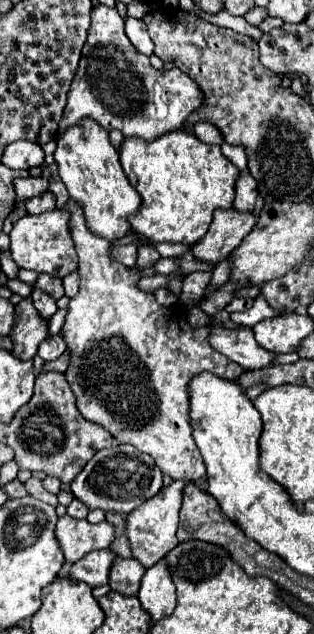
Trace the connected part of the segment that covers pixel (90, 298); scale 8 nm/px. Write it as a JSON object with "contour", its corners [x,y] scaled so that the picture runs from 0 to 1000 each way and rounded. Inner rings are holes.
{"contour":[[[226,315],[207,328],[232,334],[226,372],[245,391],[258,432],[252,464],[226,470],[213,483],[213,502],[194,521],[213,546],[226,549],[226,568],[207,593],[245,625],[245,644],[264,659],[328,672],[373,697],[417,700],[436,710],[475,716],[519,748],[538,748],[551,757],[627,760],[634,754],[646,754],[653,738],[634,719],[634,707],[615,694],[615,672],[602,659],[602,606],[640,587],[678,587],[710,599],[755,599],[780,584],[768,584],[761,574],[723,568],[723,562],[697,558],[672,546],[666,514],[621,517],[602,511],[589,483],[513,483],[487,461],[455,461],[443,454],[443,423],[404,423],[379,413],[347,410],[354,385],[277,366],[264,334],[252,334],[252,328],[226,322]]]}

